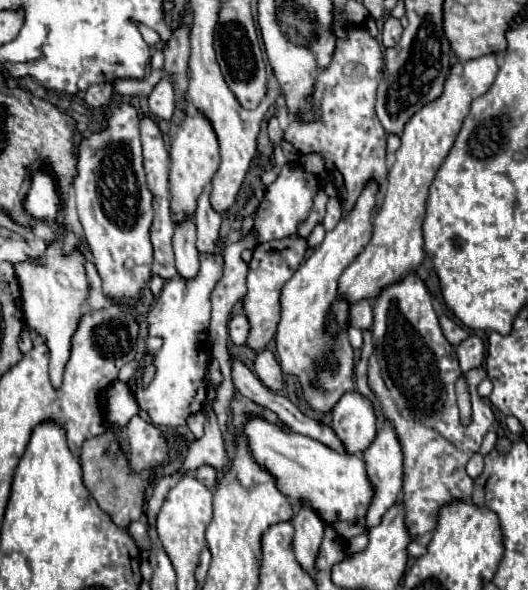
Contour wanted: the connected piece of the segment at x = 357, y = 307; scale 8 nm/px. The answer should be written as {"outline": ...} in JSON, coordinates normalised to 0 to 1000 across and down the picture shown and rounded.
{"outline":[[[682,510],[663,520],[663,554],[693,561],[705,558],[705,544],[708,544],[705,517],[697,510]]]}

